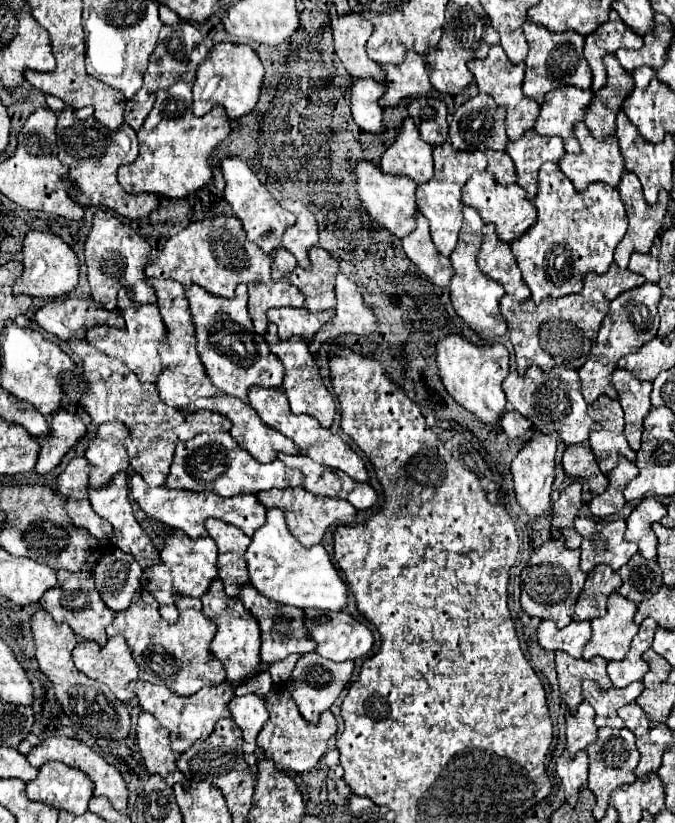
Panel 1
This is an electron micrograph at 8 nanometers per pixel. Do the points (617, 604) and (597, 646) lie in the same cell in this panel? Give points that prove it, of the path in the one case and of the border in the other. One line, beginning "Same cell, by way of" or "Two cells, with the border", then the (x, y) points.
Same cell, by way of (604, 645)

